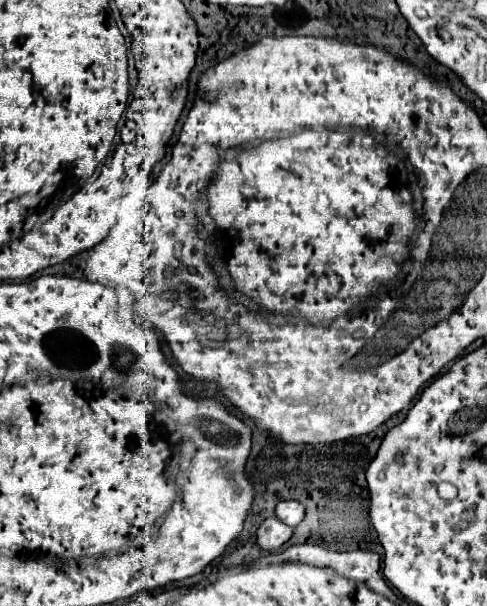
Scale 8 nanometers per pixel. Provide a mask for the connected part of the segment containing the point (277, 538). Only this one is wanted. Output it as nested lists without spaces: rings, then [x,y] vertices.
[[[270,517],[258,527],[258,545],[266,551],[278,551],[290,537],[294,529],[280,523],[280,519]]]

